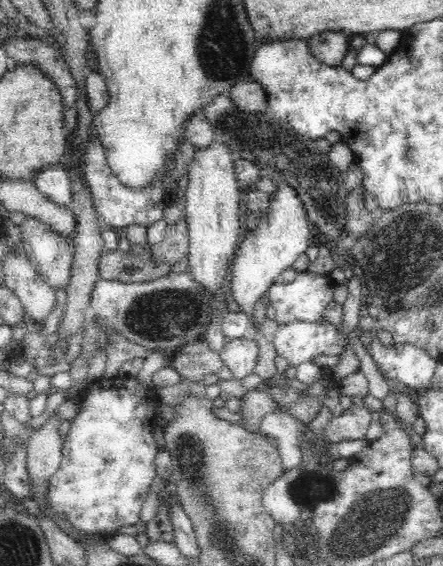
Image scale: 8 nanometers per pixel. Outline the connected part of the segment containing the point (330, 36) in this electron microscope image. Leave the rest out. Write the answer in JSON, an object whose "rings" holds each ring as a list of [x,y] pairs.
{"rings":[[[344,32],[315,33],[308,40],[313,56],[324,64],[340,67],[346,51],[350,48],[351,35]]]}

